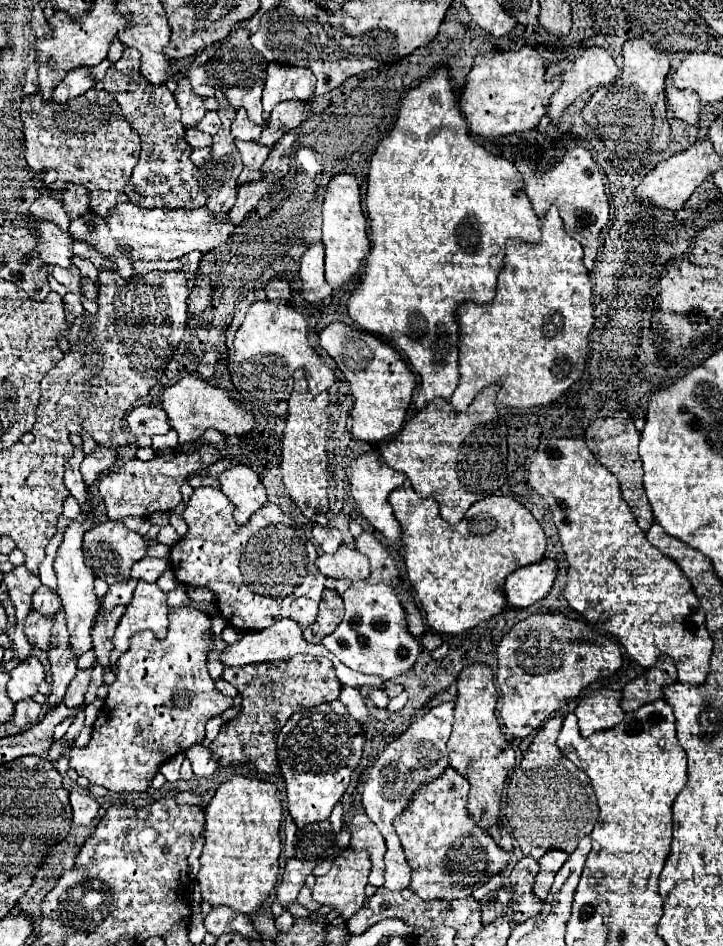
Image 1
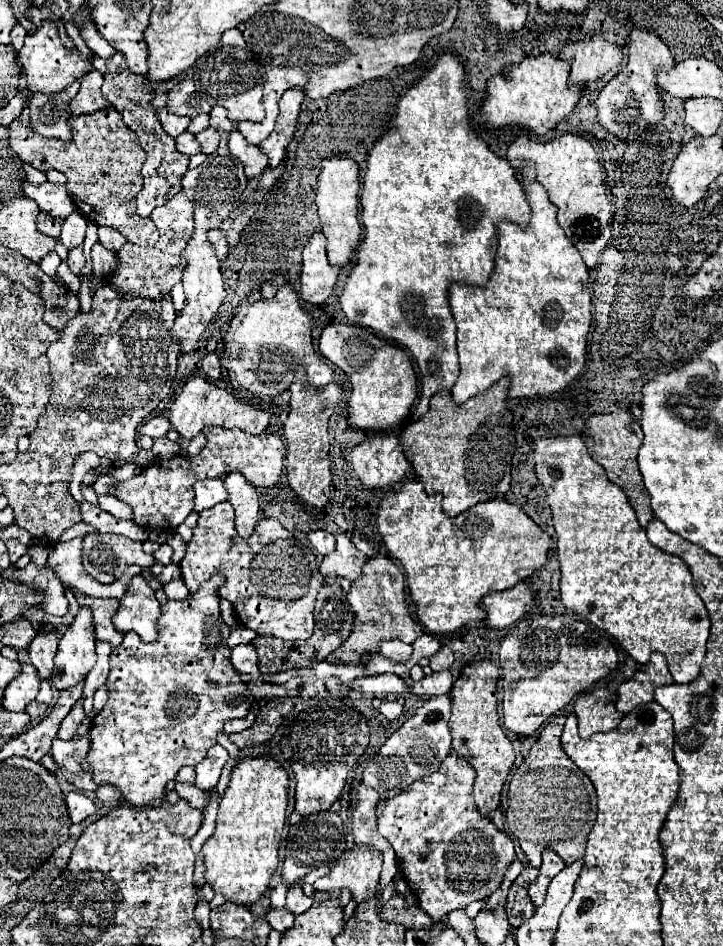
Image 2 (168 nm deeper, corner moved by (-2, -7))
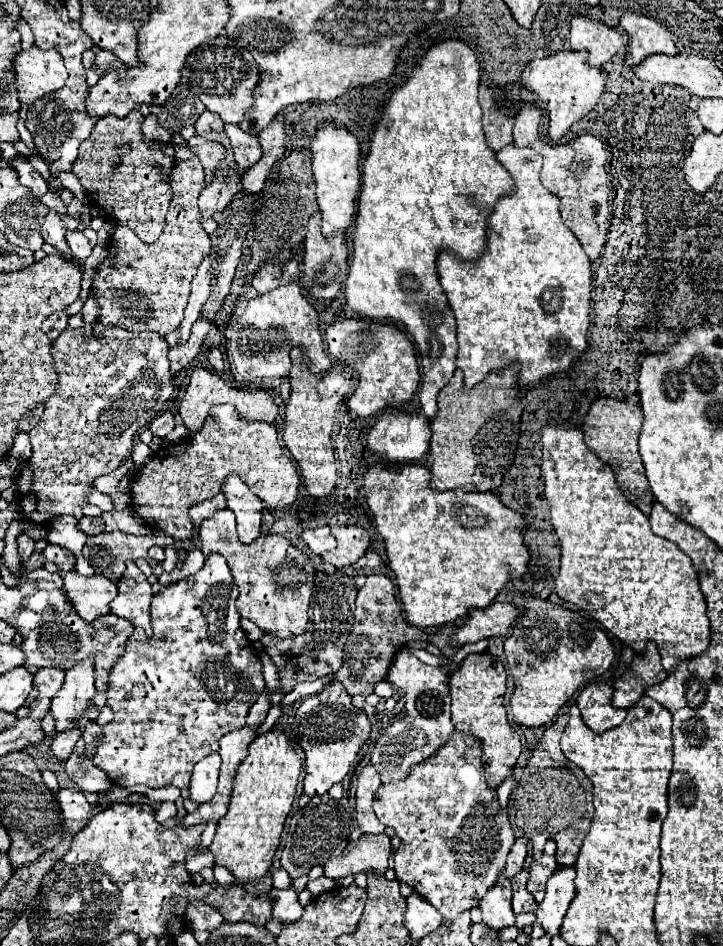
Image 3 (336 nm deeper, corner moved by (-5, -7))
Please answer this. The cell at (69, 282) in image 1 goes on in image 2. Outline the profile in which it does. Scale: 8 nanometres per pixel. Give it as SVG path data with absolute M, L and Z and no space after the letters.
M80 245L70 249L70 253L68 253L68 265L70 265L70 269L72 269L76 275L78 275L80 269L86 265L86 257L84 257L84 251L82 251Z

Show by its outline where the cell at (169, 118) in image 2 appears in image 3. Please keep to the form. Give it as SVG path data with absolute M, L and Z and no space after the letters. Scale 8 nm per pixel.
M147 115L145 117L145 123L143 123L143 137L147 141L163 141L163 143L169 143L173 139L173 133L169 129L161 127L159 121L153 115Z

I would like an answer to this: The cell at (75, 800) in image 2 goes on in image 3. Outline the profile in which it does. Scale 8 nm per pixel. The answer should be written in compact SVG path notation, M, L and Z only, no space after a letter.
M59 789L57 799L59 799L61 813L65 819L87 819L91 815L93 805L85 799L85 795L81 791Z

